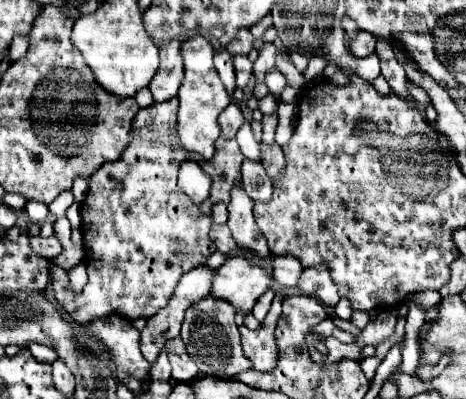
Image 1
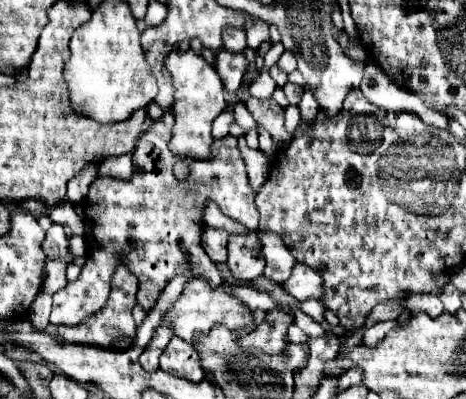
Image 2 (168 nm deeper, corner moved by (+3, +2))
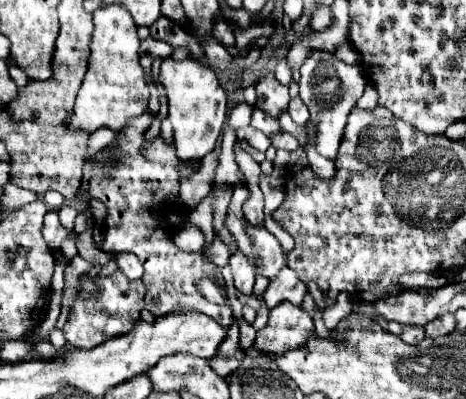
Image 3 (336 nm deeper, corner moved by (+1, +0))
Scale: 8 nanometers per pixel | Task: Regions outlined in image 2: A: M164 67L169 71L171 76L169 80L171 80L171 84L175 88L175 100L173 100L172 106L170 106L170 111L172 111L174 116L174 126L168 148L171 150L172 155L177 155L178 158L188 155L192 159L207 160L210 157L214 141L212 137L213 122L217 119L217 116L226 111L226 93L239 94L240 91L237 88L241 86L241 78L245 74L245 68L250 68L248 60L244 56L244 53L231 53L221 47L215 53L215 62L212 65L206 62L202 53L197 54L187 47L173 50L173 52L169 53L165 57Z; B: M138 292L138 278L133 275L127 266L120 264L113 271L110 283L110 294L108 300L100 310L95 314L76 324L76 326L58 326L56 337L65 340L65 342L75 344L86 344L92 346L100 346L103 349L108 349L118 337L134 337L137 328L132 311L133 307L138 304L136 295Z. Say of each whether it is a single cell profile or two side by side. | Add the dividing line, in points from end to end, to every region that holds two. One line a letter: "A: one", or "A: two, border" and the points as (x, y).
A: two, border (214, 65), (213, 67), (226, 92)
B: one

